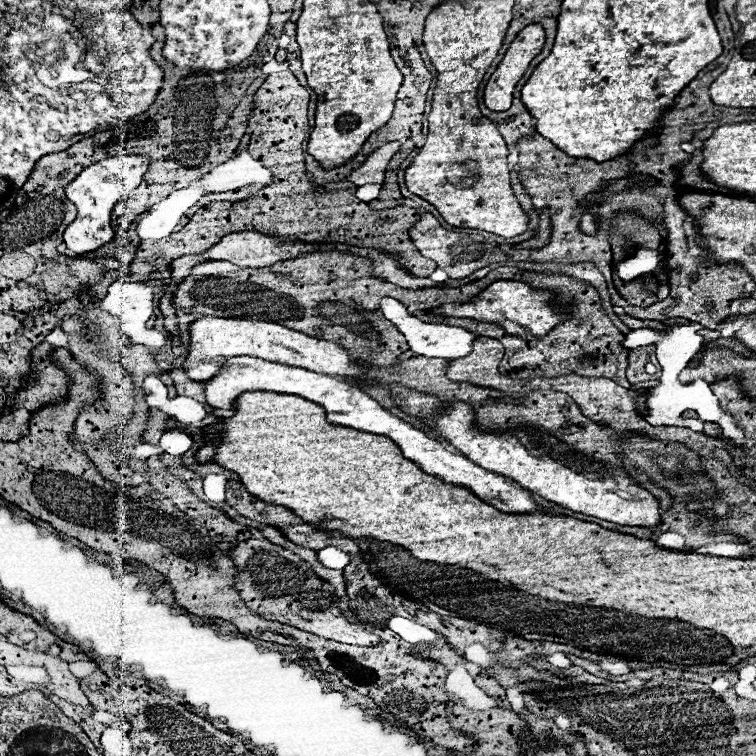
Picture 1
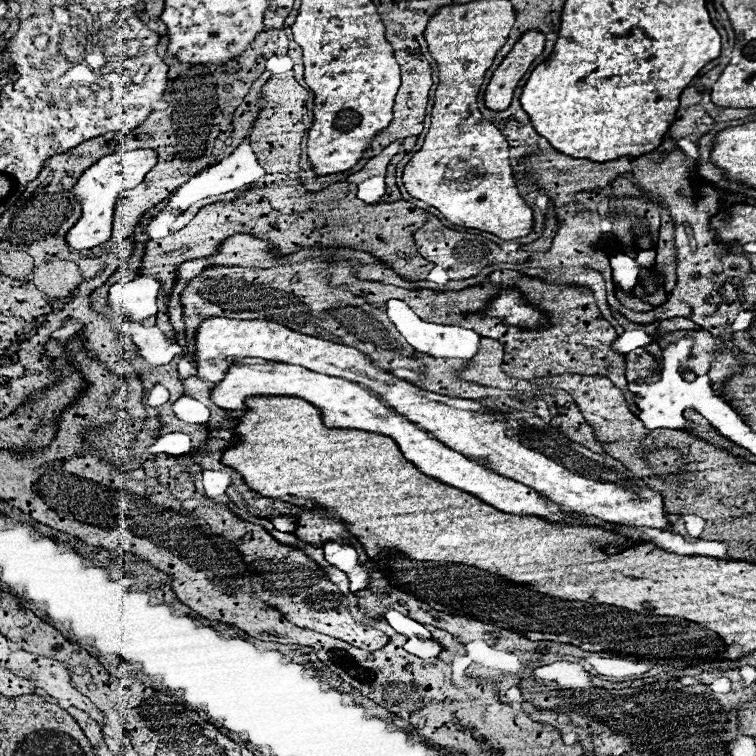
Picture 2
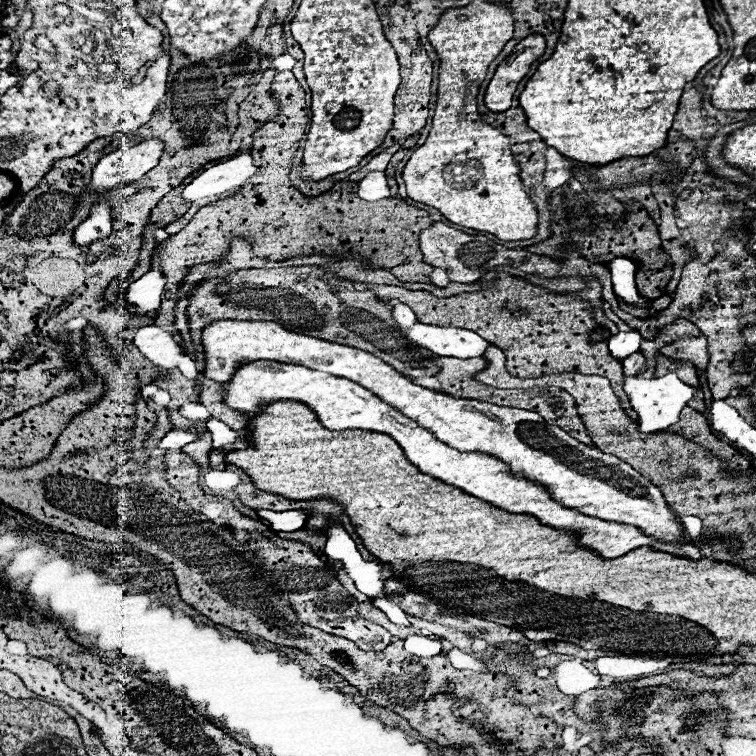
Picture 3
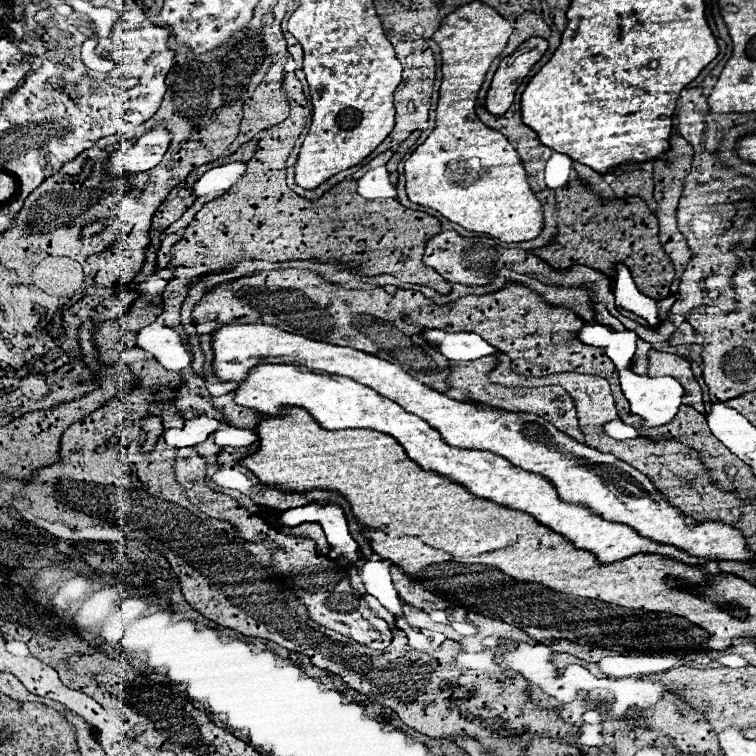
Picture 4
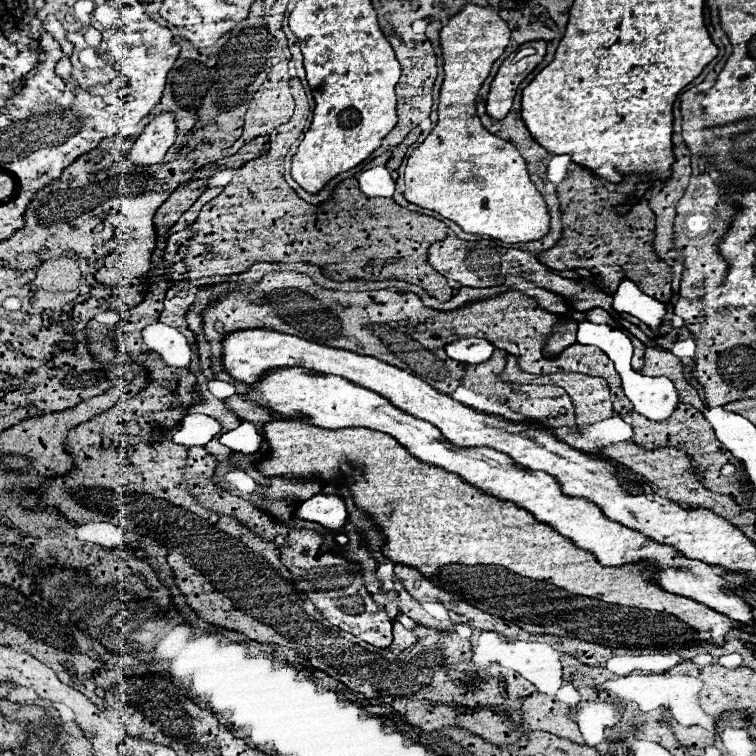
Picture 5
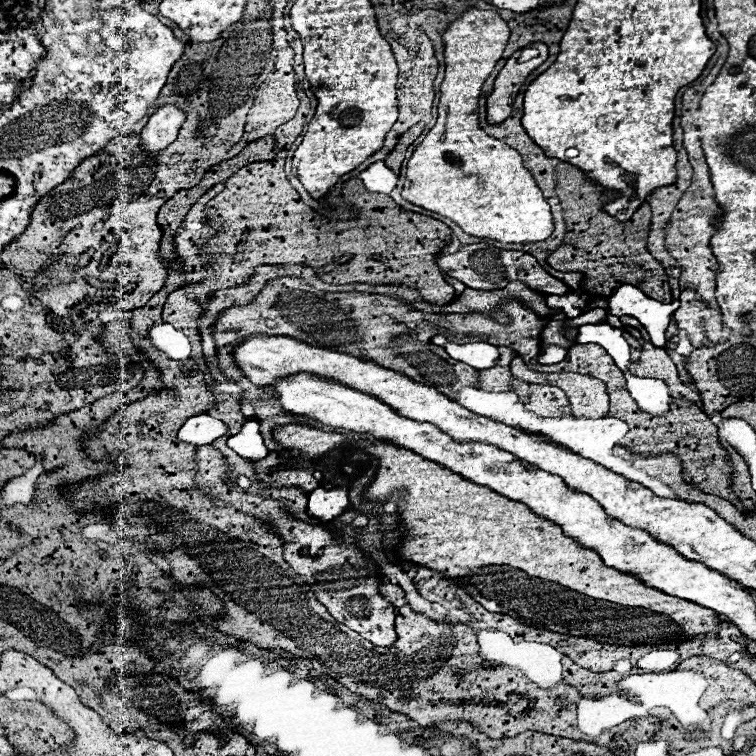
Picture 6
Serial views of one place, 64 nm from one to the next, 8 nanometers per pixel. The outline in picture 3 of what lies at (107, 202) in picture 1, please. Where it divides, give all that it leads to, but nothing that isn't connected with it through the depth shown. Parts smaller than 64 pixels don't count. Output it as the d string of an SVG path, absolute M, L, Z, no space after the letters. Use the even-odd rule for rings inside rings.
M142 140L128 150L111 152L96 164L90 188L96 192L106 192L124 182L136 182L160 162L162 150L162 140ZM96 204L90 216L74 230L74 242L86 246L94 240L104 240L110 236L110 208L106 204Z

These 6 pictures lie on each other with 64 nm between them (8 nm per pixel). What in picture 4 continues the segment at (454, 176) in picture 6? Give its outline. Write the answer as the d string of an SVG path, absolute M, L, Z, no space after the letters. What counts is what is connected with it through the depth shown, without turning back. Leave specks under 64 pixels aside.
M472 2L466 6L460 6L458 12L452 12L444 18L442 26L434 34L434 42L442 50L442 86L440 86L440 100L436 108L436 128L426 138L424 144L420 144L410 158L404 164L404 176L406 176L406 192L408 198L414 204L438 210L444 218L450 222L460 224L462 228L470 232L482 232L490 234L502 242L526 242L540 236L544 228L544 212L542 202L534 196L524 164L514 150L514 146L492 128L484 126L476 116L476 96L484 82L484 76L496 56L506 48L508 38L512 34L510 22L506 22L494 8Z

